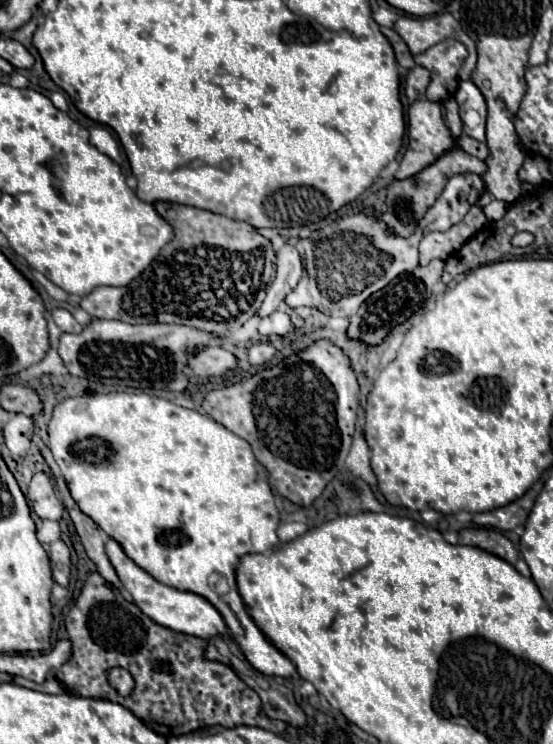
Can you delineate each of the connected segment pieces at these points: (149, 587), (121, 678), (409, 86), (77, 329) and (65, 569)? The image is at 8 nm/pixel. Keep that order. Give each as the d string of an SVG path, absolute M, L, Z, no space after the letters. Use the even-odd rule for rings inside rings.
M112 538L108 540L106 544L106 554L120 578L120 582L124 584L124 588L130 592L134 604L148 616L152 618L156 624L164 626L164 628L170 628L174 632L180 632L180 634L190 634L190 636L198 636L198 638L212 638L212 636L218 636L218 634L224 634L228 628L226 628L226 622L224 618L220 616L220 612L202 596L198 594L192 594L192 592L182 592L182 590L176 590L176 588L170 588L158 580L154 580L148 572L144 572L140 566L136 566L126 554L124 550L120 548L118 542L114 542Z
M112 668L112 678L110 678L112 688L116 688L122 696L132 692L132 676L124 668Z
M414 66L408 76L406 76L406 82L404 82L404 92L408 96L410 102L418 100L418 98L424 98L424 90L430 82L430 72L422 66Z
M56 308L52 310L52 318L56 322L56 326L62 330L62 332L70 332L70 334L80 334L82 332L82 326L74 320L74 316L64 310L64 308Z
M58 540L58 542L48 544L46 552L48 552L50 564L52 564L54 582L58 582L60 586L68 586L68 578L70 578L70 550L68 550L68 546L62 540Z

